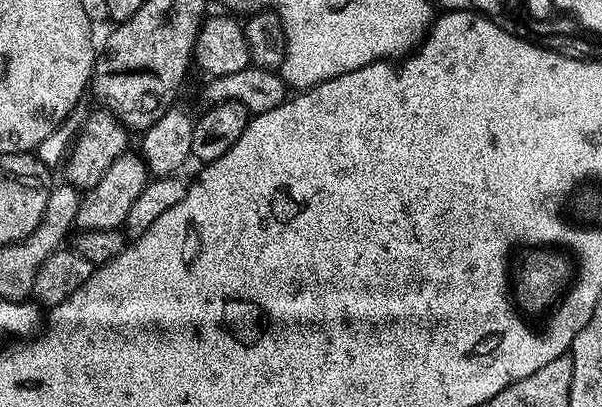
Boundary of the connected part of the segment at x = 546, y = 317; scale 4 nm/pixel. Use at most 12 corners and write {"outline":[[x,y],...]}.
{"outline":[[511,239],[503,296],[546,337],[579,288],[579,254],[559,239]]}

